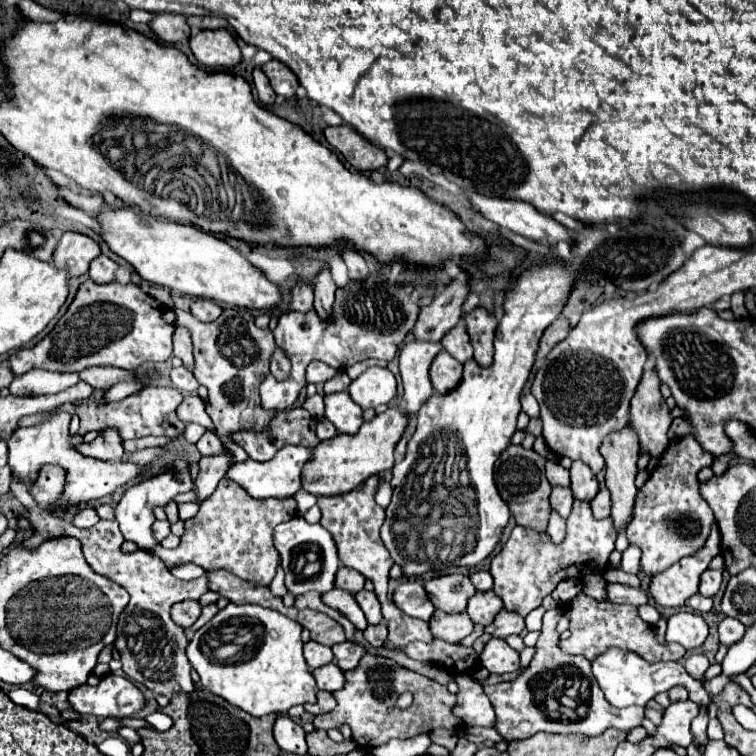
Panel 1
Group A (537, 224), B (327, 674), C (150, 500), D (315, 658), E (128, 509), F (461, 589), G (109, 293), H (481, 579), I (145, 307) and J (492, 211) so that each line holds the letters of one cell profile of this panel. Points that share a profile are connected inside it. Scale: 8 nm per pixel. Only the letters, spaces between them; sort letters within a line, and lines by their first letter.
A J
B
C E
D
F
G I
H

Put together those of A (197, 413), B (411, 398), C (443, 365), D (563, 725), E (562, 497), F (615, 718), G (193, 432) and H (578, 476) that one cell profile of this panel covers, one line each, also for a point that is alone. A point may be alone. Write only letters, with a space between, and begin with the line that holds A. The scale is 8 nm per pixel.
A
B
C
D F
E
G
H

